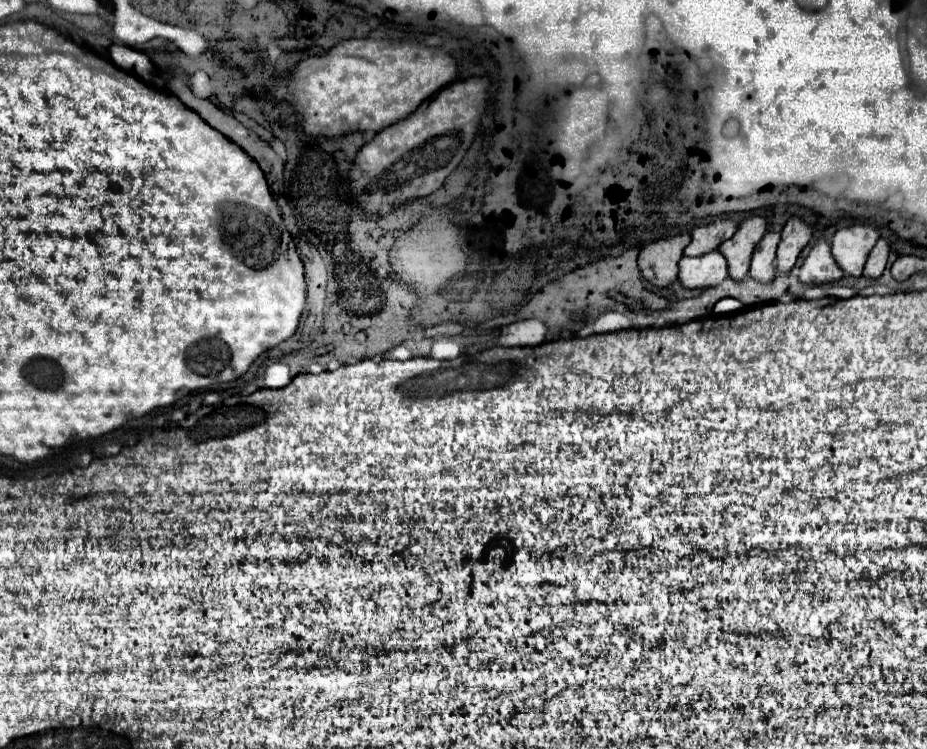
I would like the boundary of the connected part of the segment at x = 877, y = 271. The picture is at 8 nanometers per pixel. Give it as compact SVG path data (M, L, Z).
M884 238L878 240L878 244L872 248L868 260L866 260L866 266L864 266L864 276L870 276L870 278L878 278L882 276L884 268L886 268L886 260L888 260L888 242Z

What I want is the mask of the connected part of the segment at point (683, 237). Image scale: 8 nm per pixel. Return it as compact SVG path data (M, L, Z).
M676 234L644 244L638 256L642 276L658 288L664 288L674 282L678 276L678 260L682 258L682 252L688 242L690 234Z

